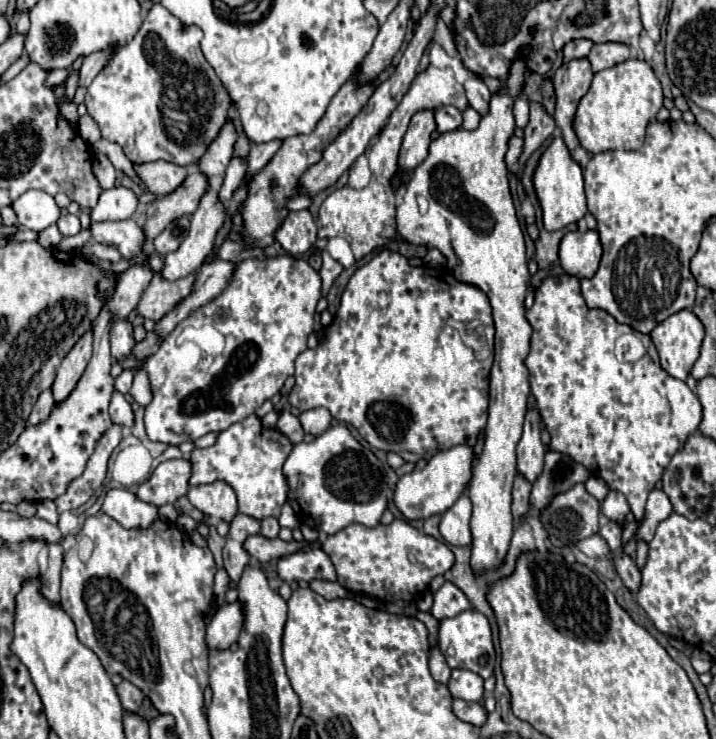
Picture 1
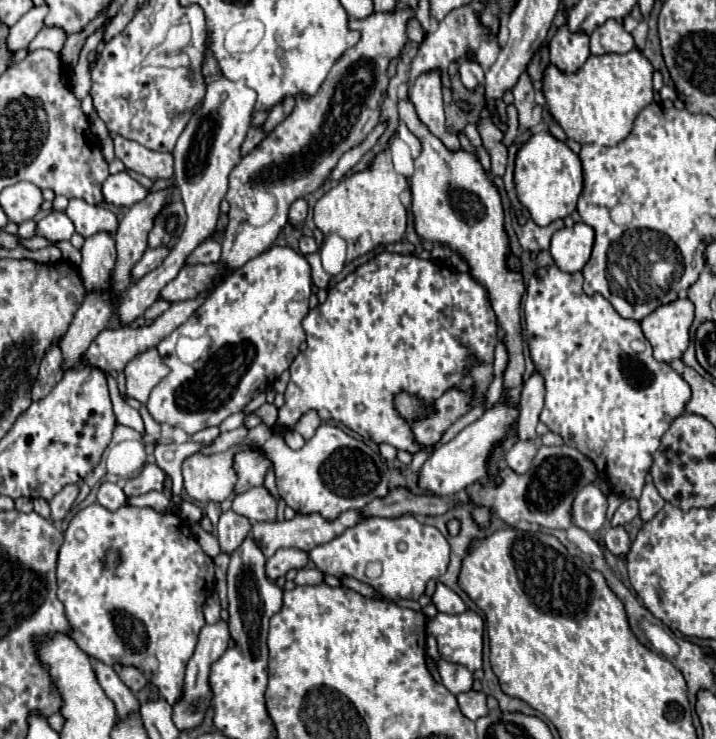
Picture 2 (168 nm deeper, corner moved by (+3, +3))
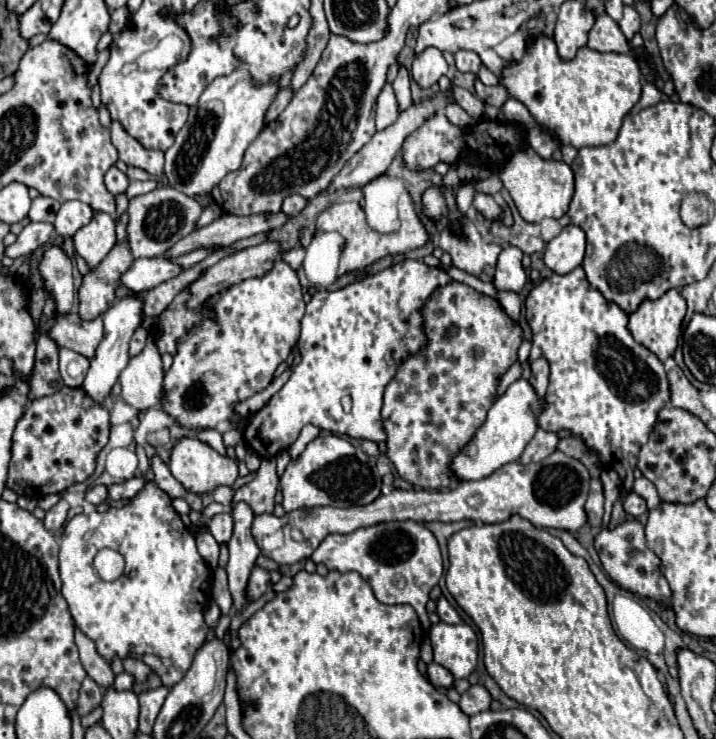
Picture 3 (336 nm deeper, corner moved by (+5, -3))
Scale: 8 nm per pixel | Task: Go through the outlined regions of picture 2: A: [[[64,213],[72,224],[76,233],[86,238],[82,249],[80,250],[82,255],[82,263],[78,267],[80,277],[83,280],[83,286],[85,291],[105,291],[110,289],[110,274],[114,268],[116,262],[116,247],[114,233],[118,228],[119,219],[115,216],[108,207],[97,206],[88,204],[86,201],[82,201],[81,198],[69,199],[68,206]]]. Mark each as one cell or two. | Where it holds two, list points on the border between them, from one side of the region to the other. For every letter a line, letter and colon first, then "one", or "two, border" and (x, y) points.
A: two, border (112, 235), (101, 230), (86, 238)

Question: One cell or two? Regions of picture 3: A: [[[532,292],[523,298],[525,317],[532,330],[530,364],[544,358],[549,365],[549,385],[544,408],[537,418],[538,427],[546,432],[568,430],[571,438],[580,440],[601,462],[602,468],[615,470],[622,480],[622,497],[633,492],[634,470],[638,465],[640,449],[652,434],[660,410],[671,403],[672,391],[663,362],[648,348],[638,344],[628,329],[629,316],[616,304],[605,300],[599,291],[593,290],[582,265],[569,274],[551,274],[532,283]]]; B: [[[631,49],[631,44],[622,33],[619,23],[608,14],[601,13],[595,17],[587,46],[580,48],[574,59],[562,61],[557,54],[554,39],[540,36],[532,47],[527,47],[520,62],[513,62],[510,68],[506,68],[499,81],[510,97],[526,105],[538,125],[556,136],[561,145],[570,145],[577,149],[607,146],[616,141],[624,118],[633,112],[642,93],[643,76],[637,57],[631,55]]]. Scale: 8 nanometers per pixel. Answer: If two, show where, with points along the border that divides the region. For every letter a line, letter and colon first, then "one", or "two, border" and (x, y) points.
A: one
B: two, border (586, 47), (603, 52), (630, 53)

